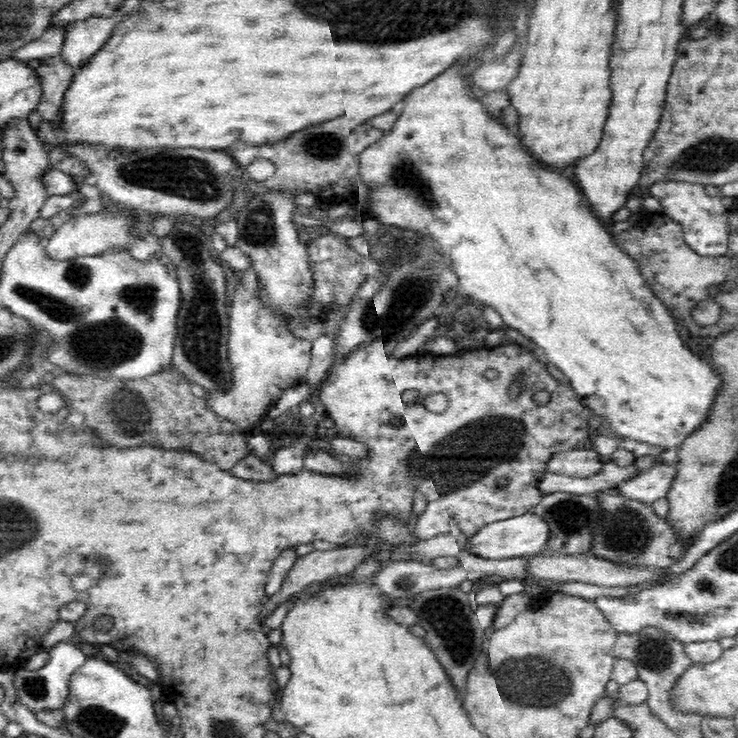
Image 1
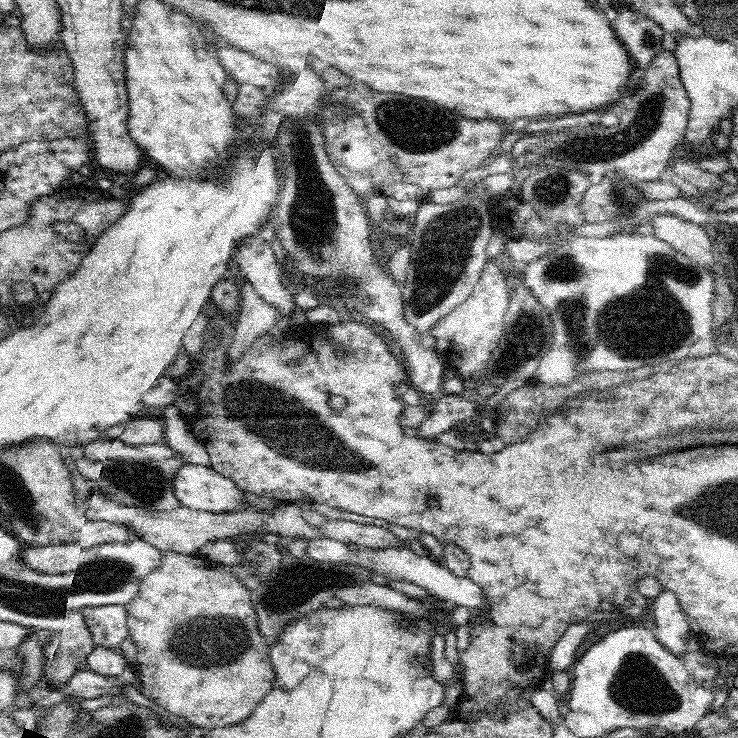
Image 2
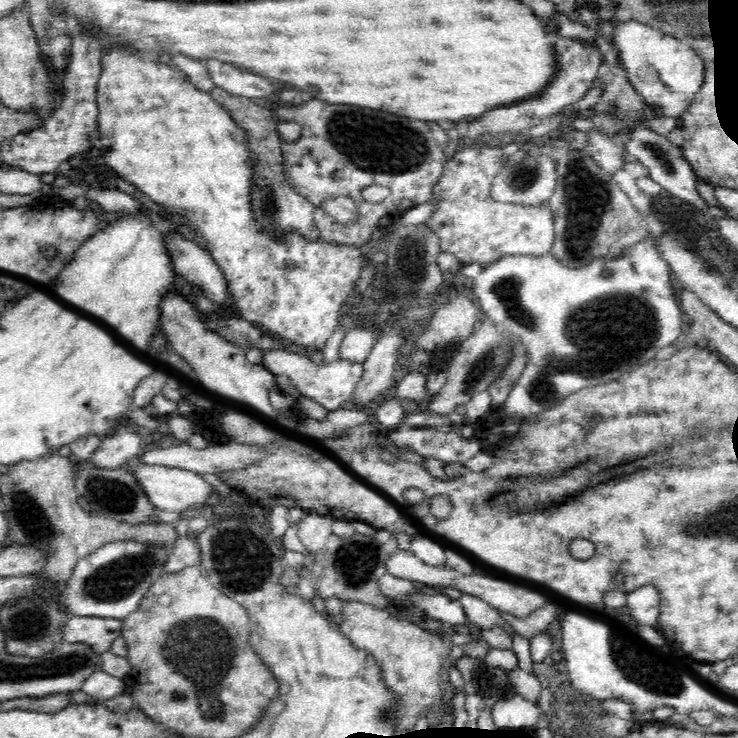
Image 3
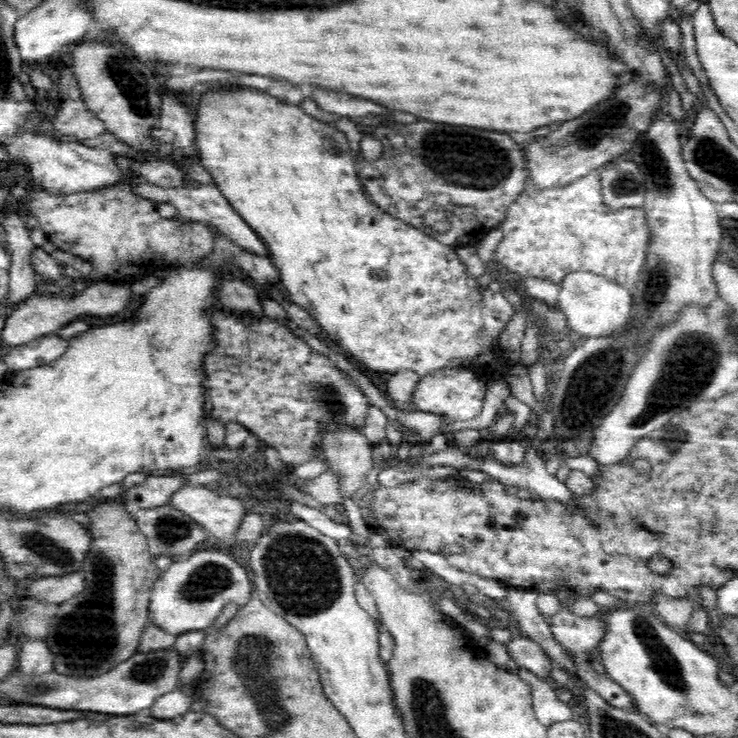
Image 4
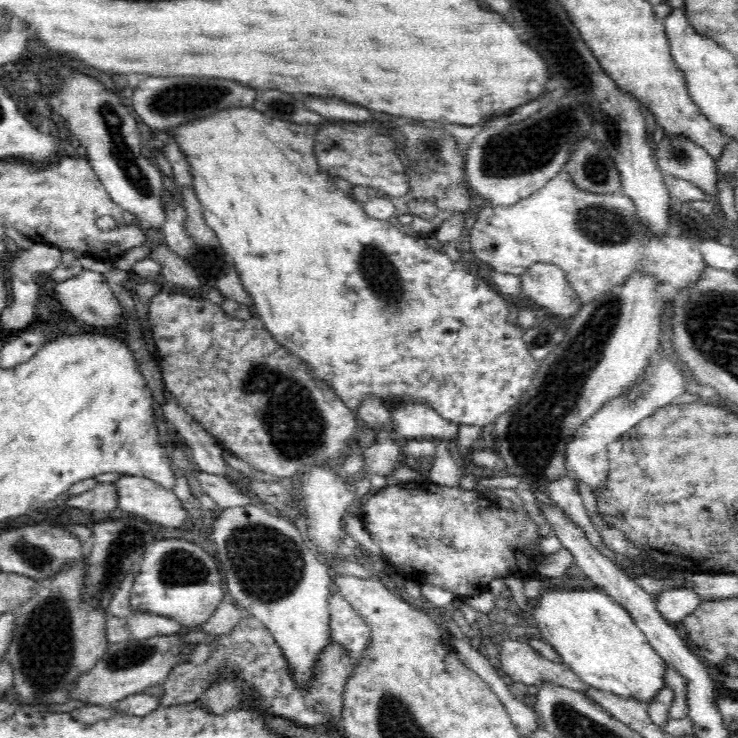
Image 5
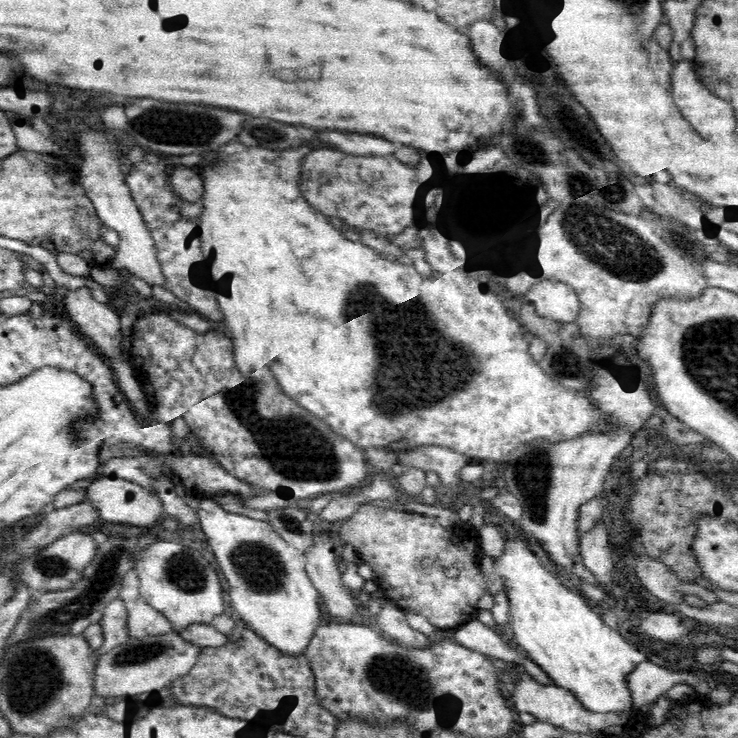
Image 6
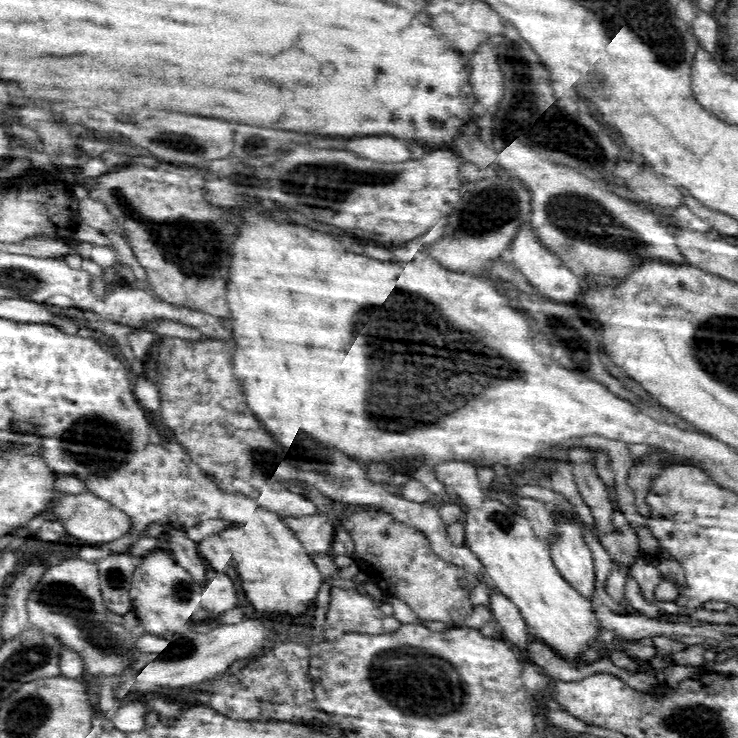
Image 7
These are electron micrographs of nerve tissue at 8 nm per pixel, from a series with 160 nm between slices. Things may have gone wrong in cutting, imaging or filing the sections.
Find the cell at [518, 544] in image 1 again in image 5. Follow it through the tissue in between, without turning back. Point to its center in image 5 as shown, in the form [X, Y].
[137, 497]

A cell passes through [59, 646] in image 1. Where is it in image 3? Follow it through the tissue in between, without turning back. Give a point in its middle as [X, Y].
[645, 603]

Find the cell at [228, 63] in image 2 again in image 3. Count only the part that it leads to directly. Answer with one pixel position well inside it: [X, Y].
[228, 77]

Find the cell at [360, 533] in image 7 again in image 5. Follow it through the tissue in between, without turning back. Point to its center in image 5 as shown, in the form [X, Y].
[486, 540]

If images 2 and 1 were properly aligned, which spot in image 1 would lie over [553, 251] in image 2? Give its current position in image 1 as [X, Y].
[177, 272]

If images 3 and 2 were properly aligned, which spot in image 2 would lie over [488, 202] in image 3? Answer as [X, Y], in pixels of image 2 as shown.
[530, 192]

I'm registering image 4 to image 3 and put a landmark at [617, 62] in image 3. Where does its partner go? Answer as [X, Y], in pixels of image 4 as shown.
[705, 90]

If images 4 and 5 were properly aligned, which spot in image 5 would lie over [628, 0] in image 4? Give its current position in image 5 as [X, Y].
[592, 0]

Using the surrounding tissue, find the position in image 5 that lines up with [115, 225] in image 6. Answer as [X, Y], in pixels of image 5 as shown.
[126, 207]

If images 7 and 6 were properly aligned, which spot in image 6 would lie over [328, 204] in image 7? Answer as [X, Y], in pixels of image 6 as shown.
[325, 197]

